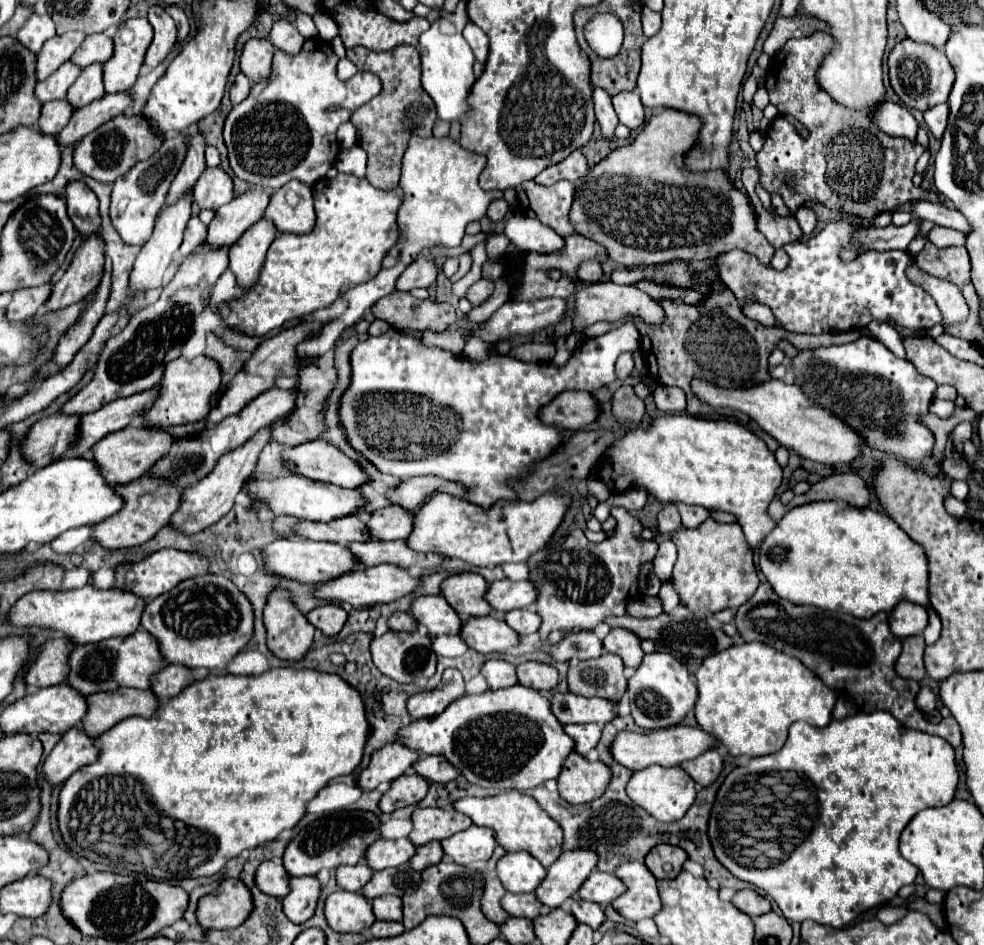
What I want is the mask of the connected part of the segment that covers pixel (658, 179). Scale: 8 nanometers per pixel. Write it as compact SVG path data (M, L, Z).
M663 109L659 113L653 113L649 123L633 139L633 143L611 151L605 159L601 159L593 167L593 171L589 171L587 179L579 187L575 187L575 199L569 211L569 221L573 229L579 235L585 235L605 245L609 257L623 267L657 265L673 259L685 259L685 261L707 259L731 249L749 251L757 255L759 261L769 265L775 249L757 229L755 215L749 207L747 197L731 185L731 181L723 171L691 173L685 169L683 157L693 147L699 127L701 121L695 115L679 113L675 109Z

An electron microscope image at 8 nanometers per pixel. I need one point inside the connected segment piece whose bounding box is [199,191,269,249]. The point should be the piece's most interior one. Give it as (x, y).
(233, 219)

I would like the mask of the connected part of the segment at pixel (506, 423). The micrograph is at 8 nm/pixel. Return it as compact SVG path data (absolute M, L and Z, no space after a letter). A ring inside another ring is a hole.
M625 323L619 329L613 329L597 339L585 339L583 345L561 369L553 363L523 363L509 357L491 357L483 363L469 363L461 355L423 347L421 341L413 335L387 331L379 337L361 341L353 349L353 377L347 393L341 399L339 415L349 443L359 453L363 453L379 471L395 475L399 479L415 475L439 475L469 487L467 501L491 507L491 503L495 503L497 499L515 499L517 495L509 487L509 479L525 475L535 461L553 453L553 449L561 443L559 429L543 425L537 419L539 407L547 405L561 391L579 389L591 393L613 383L617 379L615 363L619 355L633 353L637 349L639 333L633 323Z

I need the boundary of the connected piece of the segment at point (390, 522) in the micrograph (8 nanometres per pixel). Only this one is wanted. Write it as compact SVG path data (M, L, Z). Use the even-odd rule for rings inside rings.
M389 505L385 509L377 509L367 519L367 527L373 539L391 541L391 539L407 539L415 525L415 513L407 511L399 505Z

